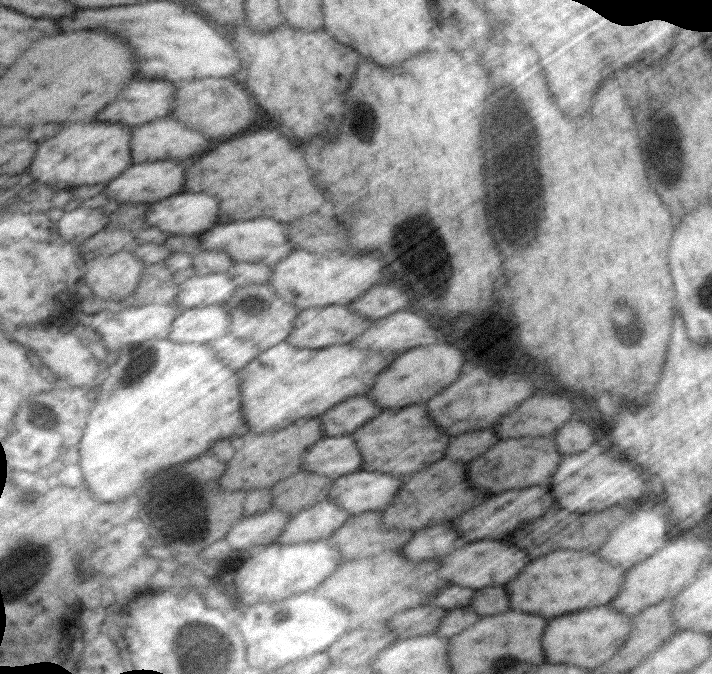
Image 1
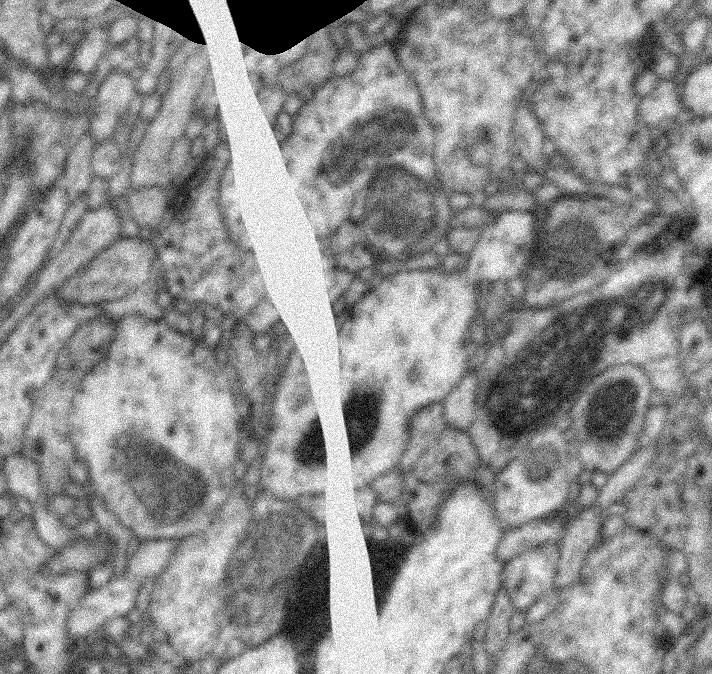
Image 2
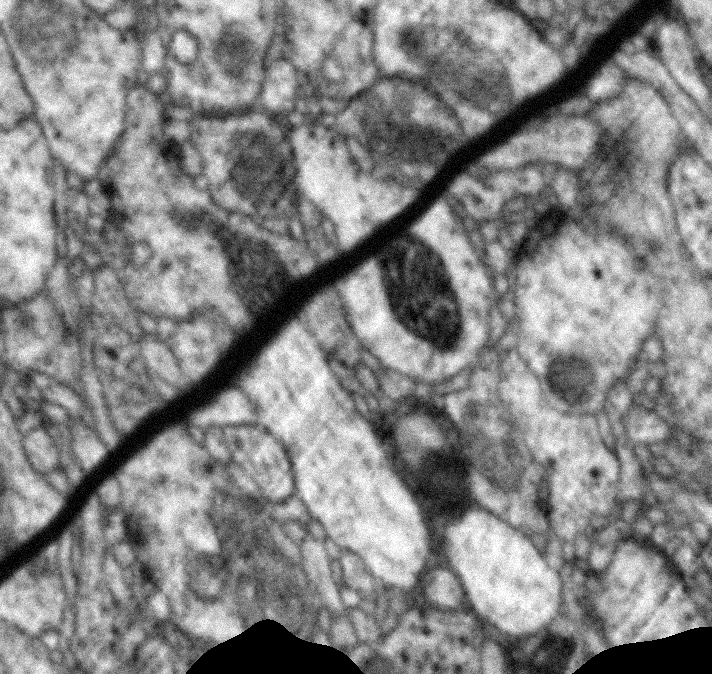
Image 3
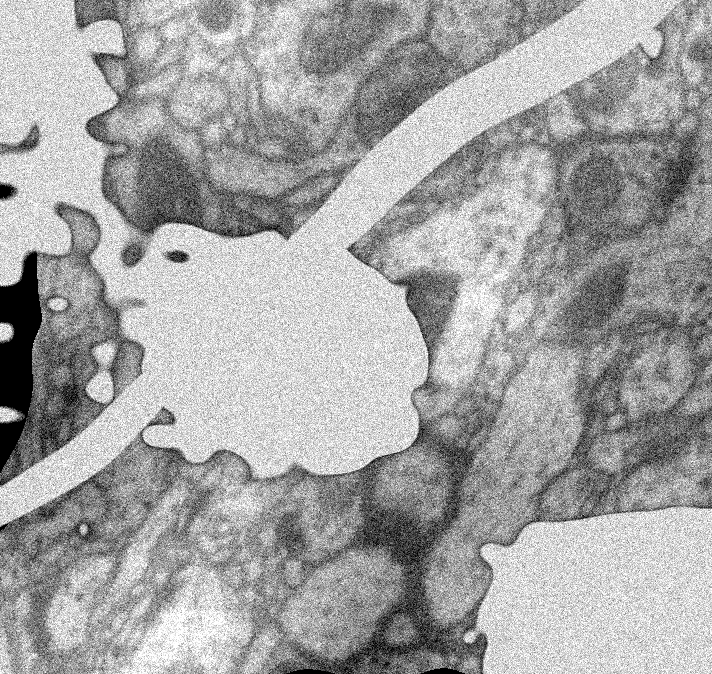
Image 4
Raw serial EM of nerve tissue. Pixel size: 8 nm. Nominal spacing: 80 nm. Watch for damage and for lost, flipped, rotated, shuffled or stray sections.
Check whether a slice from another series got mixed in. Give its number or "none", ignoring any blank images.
1

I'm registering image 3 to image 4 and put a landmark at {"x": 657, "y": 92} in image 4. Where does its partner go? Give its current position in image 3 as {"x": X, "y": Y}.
{"x": 185, "y": 73}

